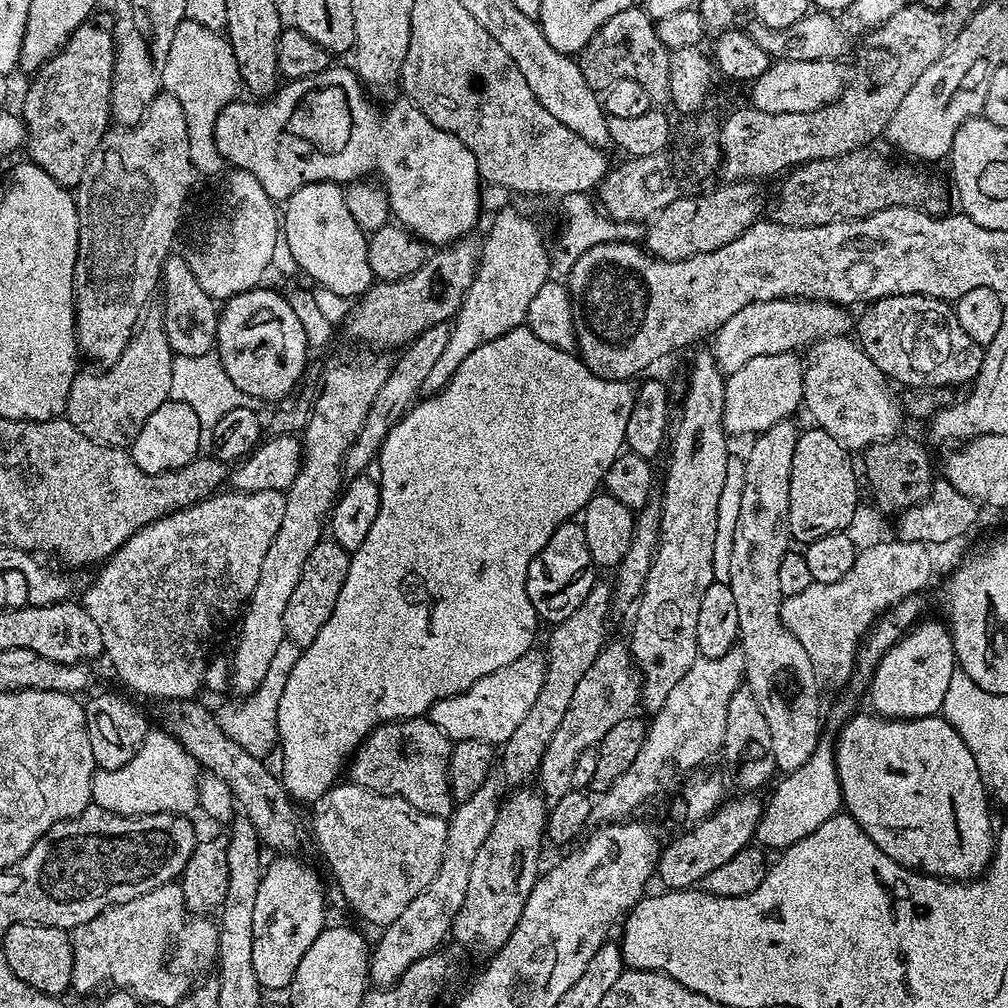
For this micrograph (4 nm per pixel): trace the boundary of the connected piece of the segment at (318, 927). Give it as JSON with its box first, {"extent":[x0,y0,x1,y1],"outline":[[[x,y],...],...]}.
{"extent":[254,854,326,990],"outline":[[[292,854],[277,855],[260,877],[258,898],[254,902],[254,974],[264,990],[287,989],[291,985],[302,954],[314,946],[314,938],[326,927],[320,876],[296,858]]]}

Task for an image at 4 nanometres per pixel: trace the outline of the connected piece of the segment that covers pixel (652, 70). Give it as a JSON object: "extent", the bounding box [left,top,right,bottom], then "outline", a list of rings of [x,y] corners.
{"extent":[578,6,672,102],"outline":[[[640,6],[614,14],[578,53],[580,69],[590,87],[603,90],[614,86],[614,82],[622,82],[622,78],[630,78],[630,82],[642,82],[653,102],[667,101],[671,97],[671,61],[672,52],[658,36],[654,21]]]}

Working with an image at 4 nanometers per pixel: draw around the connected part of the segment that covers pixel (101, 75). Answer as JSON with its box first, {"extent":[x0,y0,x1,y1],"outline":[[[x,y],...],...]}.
{"extent":[22,22,116,190],"outline":[[[86,22],[78,26],[78,30],[64,43],[63,48],[39,69],[38,74],[31,77],[32,85],[24,96],[22,119],[27,159],[42,170],[46,170],[46,174],[50,174],[54,182],[69,190],[75,189],[76,183],[86,170],[86,162],[90,162],[94,150],[100,145],[101,138],[110,128],[108,103],[114,78],[116,44],[112,40],[111,27],[104,25],[103,28],[100,24],[92,23]]]}

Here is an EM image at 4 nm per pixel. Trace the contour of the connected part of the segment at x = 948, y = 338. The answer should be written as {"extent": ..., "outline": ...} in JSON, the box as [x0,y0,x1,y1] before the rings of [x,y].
{"extent":[858,294,984,390],"outline":[[[898,294],[897,296],[883,296],[880,300],[873,300],[858,316],[858,343],[864,352],[882,370],[889,381],[900,384],[910,384],[914,390],[936,390],[947,384],[964,384],[967,380],[975,381],[980,374],[980,367],[984,361],[984,348],[966,330],[962,328],[956,317],[955,307],[949,301],[939,300],[933,296],[919,296],[918,294]]]}

